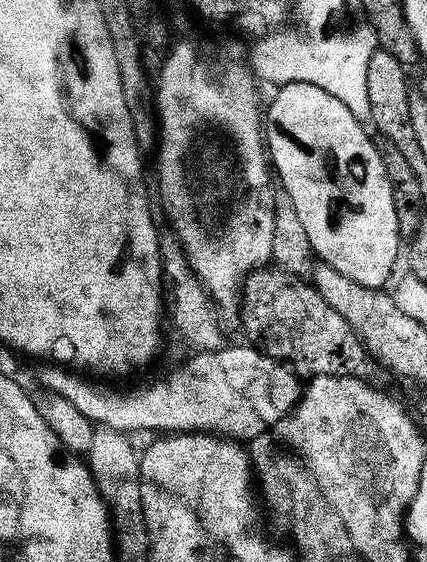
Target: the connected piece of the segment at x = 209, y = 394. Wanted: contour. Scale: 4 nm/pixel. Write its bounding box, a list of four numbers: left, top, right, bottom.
[34,347,303,443]

